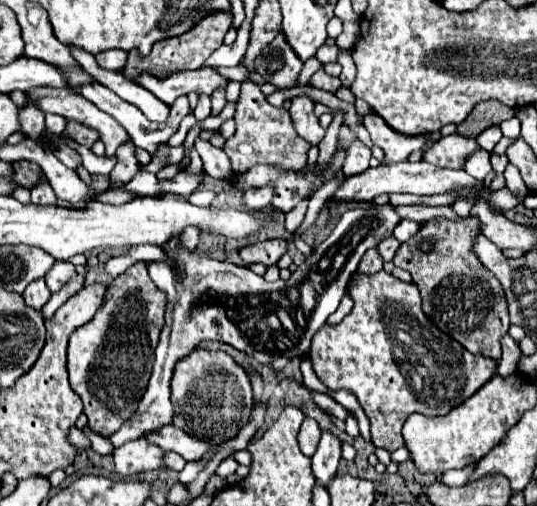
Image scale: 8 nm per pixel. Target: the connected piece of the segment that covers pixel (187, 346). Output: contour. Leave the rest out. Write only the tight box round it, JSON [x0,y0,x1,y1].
[110,204,400,446]

